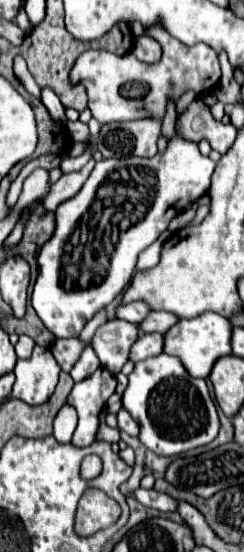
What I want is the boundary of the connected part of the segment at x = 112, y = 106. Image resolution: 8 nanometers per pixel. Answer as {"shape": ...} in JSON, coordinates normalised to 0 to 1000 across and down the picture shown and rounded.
{"shape":[[[615,56],[607,63],[656,74],[664,107],[631,118],[566,111],[553,100],[475,100],[451,92],[352,92],[320,103],[295,139],[328,139],[328,150],[361,165],[361,197],[410,223],[459,219],[557,219],[557,216],[648,216],[664,219],[689,187],[721,187],[762,165],[795,165],[811,176],[869,165],[902,143],[902,114],[885,92],[861,85],[770,85],[713,71],[680,56]]]}

